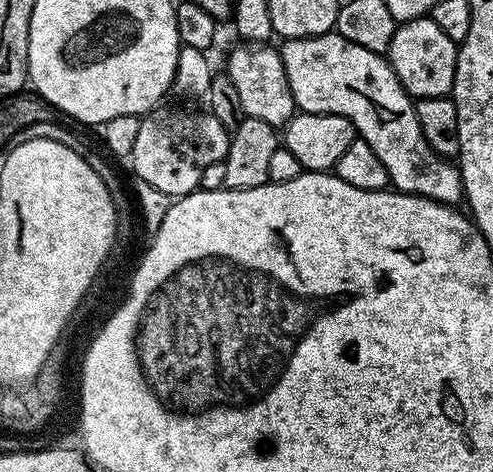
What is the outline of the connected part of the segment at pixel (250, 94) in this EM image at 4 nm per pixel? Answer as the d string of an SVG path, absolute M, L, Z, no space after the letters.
M238 45L229 55L227 76L234 83L245 117L267 121L272 127L281 129L293 118L298 110L296 101L289 88L287 73L283 69L280 50L269 45Z

